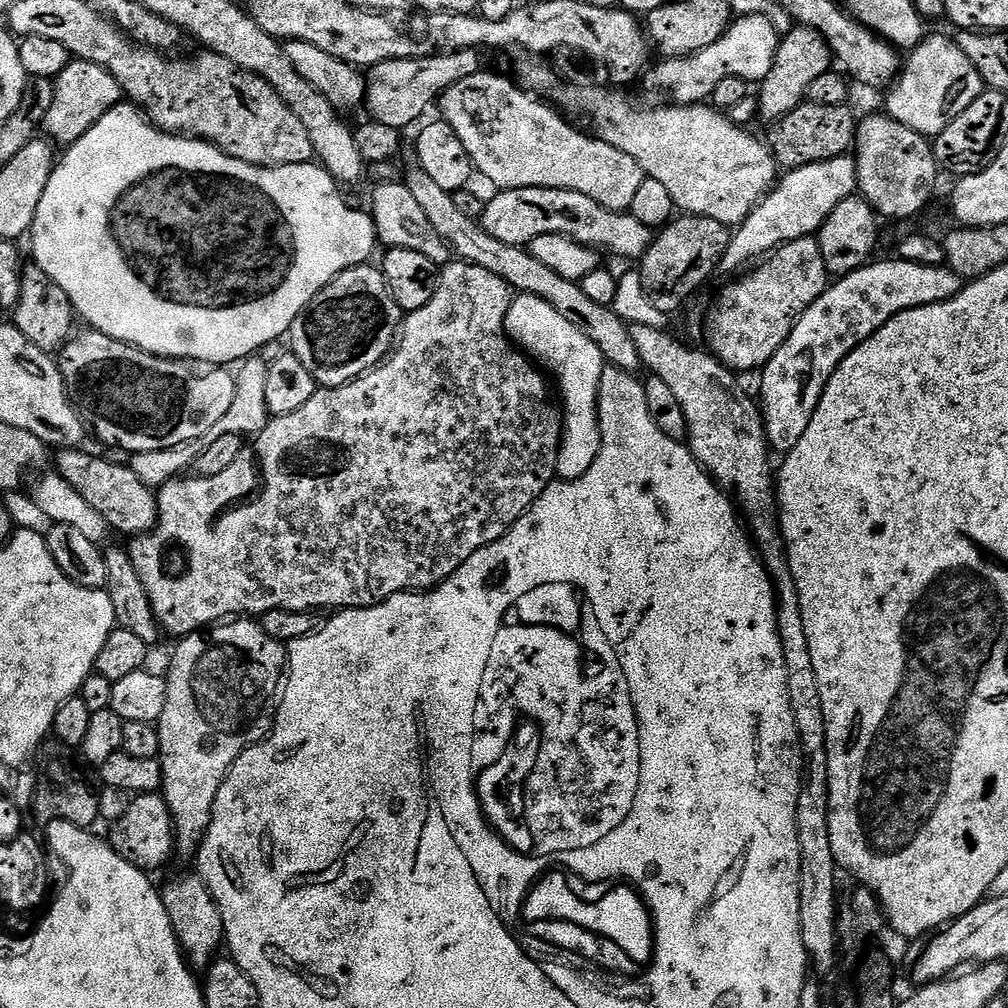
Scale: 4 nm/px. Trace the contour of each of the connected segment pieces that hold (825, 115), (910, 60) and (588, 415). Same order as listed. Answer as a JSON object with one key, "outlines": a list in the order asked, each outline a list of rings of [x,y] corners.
{"outlines":[[[[804,102],[781,120],[775,121],[770,151],[777,165],[781,169],[791,170],[845,155],[853,147],[858,123],[850,109],[848,106],[835,108]]],[[[928,34],[919,46],[907,53],[894,83],[887,89],[886,116],[893,124],[901,124],[920,136],[935,138],[970,102],[977,100],[985,88],[984,80],[955,39]]],[[[517,295],[508,305],[504,326],[507,335],[533,361],[541,365],[544,363],[556,375],[556,384],[564,399],[556,474],[564,482],[582,478],[586,470],[594,466],[600,453],[600,423],[596,417],[596,401],[600,398],[600,380],[606,371],[604,356],[598,346],[594,346],[594,342],[590,342],[590,338],[578,330],[578,326],[562,318],[562,314],[558,314],[550,302],[537,296]]]]}

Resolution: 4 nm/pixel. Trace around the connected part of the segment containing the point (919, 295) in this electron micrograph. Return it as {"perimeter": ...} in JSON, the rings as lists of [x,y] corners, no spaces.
{"perimeter":[[[899,258],[891,259],[869,262],[856,272],[839,277],[835,283],[825,288],[824,293],[800,315],[794,330],[790,330],[786,342],[782,342],[774,358],[770,358],[770,362],[764,365],[759,373],[761,376],[758,400],[762,405],[764,431],[768,433],[769,445],[775,451],[777,448],[780,454],[786,454],[794,446],[798,446],[798,438],[806,434],[806,426],[810,426],[810,418],[822,398],[828,379],[834,374],[836,367],[859,344],[866,342],[866,338],[870,338],[883,324],[890,322],[890,318],[911,308],[937,304],[960,293],[962,287],[960,277],[955,276],[946,266],[911,264]]]}

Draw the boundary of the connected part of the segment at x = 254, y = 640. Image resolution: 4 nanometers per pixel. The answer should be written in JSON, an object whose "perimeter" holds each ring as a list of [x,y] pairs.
{"perimeter":[[[232,618],[207,630],[192,633],[179,641],[172,665],[166,671],[168,701],[158,722],[162,761],[162,795],[172,811],[176,830],[175,851],[195,857],[208,833],[218,790],[228,777],[232,763],[245,748],[268,739],[273,731],[272,699],[276,696],[286,672],[288,649],[281,641],[266,634],[263,623],[252,618]]]}

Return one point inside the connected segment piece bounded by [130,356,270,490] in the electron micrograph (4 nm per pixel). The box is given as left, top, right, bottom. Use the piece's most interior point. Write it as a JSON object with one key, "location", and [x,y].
{"location":[248,415]}

